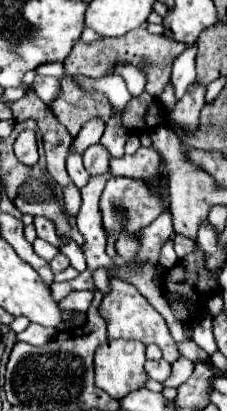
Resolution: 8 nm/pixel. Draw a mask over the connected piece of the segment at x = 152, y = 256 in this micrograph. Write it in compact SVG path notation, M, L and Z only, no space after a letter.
M162 212L150 226L146 226L140 232L142 232L142 252L138 252L136 258L158 264L158 252L160 252L162 242L174 234L172 216Z

